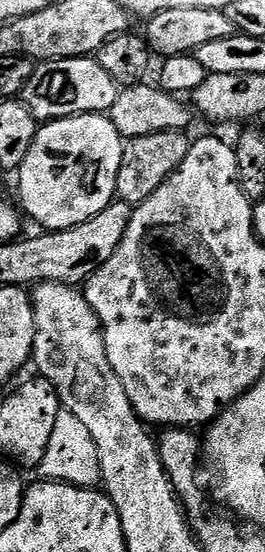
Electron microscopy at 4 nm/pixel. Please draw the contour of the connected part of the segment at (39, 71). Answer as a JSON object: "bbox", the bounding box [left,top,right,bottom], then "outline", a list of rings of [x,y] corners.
{"bbox":[18,56,121,122],"outline":[[[79,56],[78,58],[46,60],[37,63],[30,82],[26,82],[26,86],[21,89],[18,98],[28,107],[30,114],[34,114],[34,118],[38,122],[47,122],[61,120],[67,116],[85,116],[91,112],[106,114],[118,98],[120,90],[121,85],[116,84],[114,78],[110,78],[110,74],[106,74],[106,70],[102,70],[102,66],[96,59],[92,56]]]}

